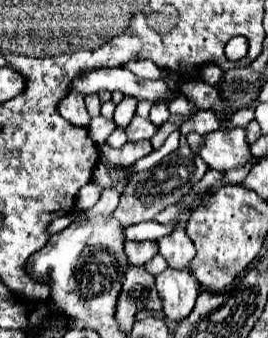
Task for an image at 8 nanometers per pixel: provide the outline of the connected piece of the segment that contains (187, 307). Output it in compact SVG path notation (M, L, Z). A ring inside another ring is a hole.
M167 268L159 276L155 276L155 284L163 300L163 312L167 320L179 322L181 318L189 316L195 306L195 298L199 296L199 284L187 268Z

